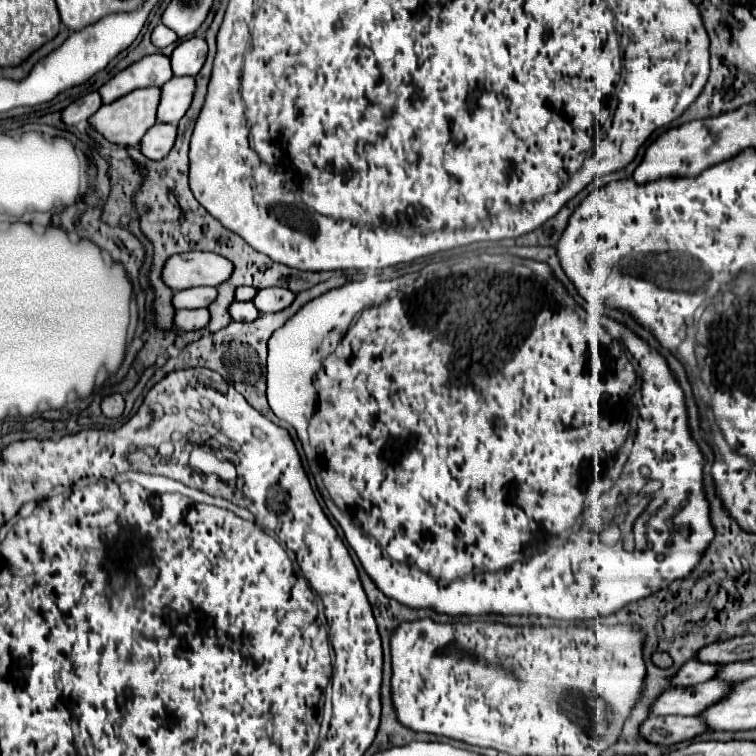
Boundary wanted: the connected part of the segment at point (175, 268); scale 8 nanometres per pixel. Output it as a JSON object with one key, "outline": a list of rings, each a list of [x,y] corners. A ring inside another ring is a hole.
{"outline":[[[214,252],[174,254],[162,268],[162,282],[178,292],[192,286],[218,286],[232,274],[230,260]]]}

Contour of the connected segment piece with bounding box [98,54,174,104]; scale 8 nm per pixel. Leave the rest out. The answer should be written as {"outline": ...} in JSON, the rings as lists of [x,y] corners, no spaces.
{"outline":[[[152,54],[152,56],[144,56],[142,60],[118,72],[104,86],[100,86],[98,94],[102,96],[102,104],[110,104],[132,90],[146,86],[162,86],[172,76],[174,74],[170,70],[170,58],[162,54]]]}

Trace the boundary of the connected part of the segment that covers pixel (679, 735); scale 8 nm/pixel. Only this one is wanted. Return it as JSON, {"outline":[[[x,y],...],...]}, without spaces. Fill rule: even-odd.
{"outline":[[[650,716],[640,726],[640,736],[660,746],[692,740],[702,732],[706,732],[706,726],[698,716]]]}

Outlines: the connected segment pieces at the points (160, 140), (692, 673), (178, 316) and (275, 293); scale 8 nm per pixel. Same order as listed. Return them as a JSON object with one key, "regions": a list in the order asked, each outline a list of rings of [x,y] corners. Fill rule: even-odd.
{"regions":[[[[154,124],[146,132],[146,136],[140,142],[140,152],[148,160],[162,160],[176,140],[176,126],[174,124]]],[[[690,660],[670,678],[670,686],[694,686],[694,684],[712,680],[718,668],[720,666],[716,664],[702,664],[698,660]]],[[[196,308],[196,310],[176,310],[174,314],[174,328],[176,330],[200,330],[208,324],[210,312],[208,308]]],[[[262,288],[252,298],[254,306],[260,312],[278,312],[278,310],[290,306],[292,300],[294,300],[294,292],[290,292],[286,288]]]]}

